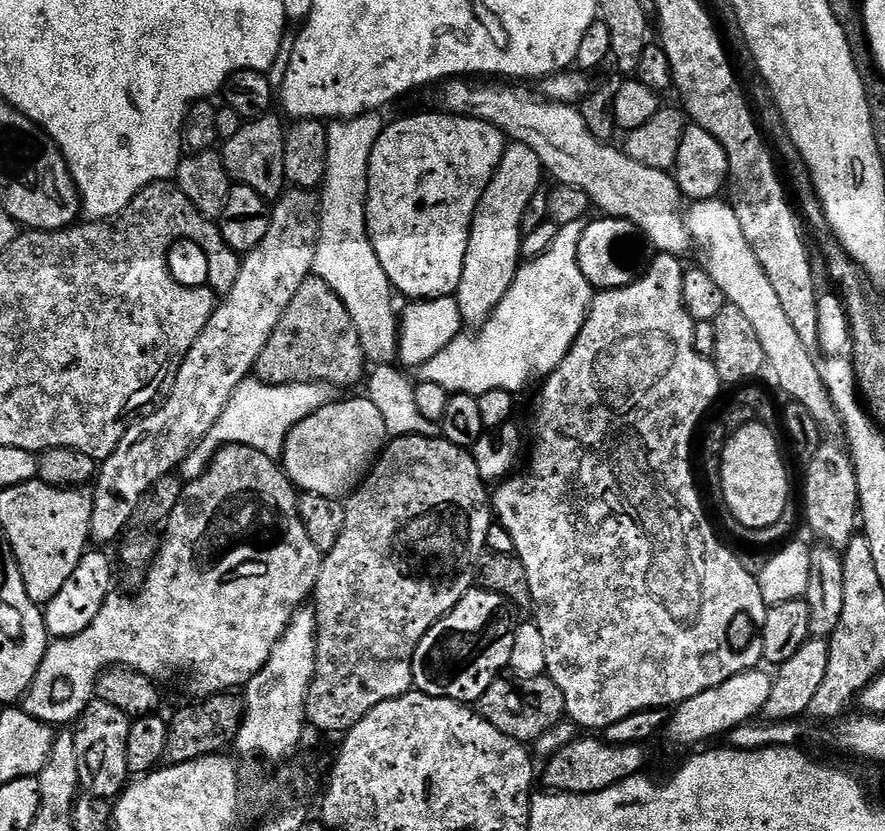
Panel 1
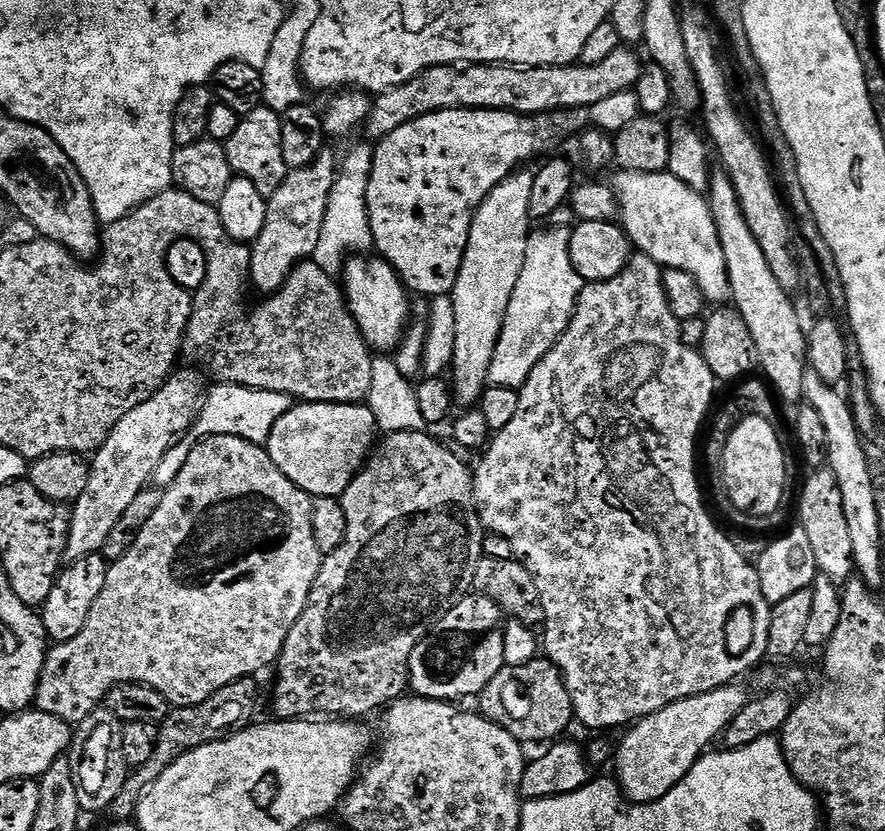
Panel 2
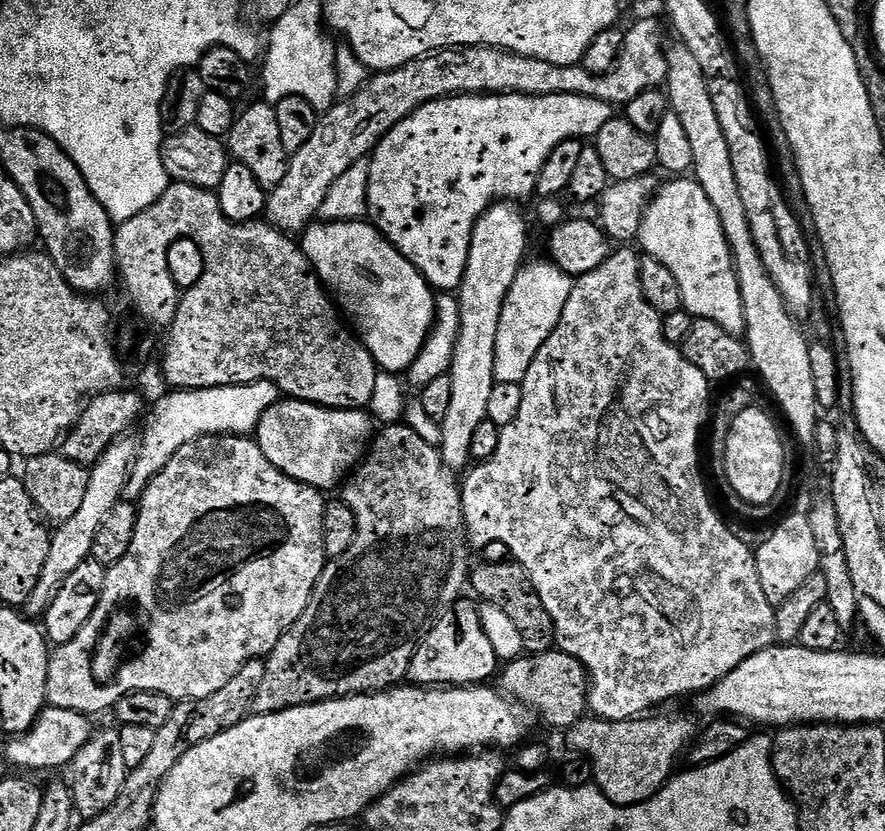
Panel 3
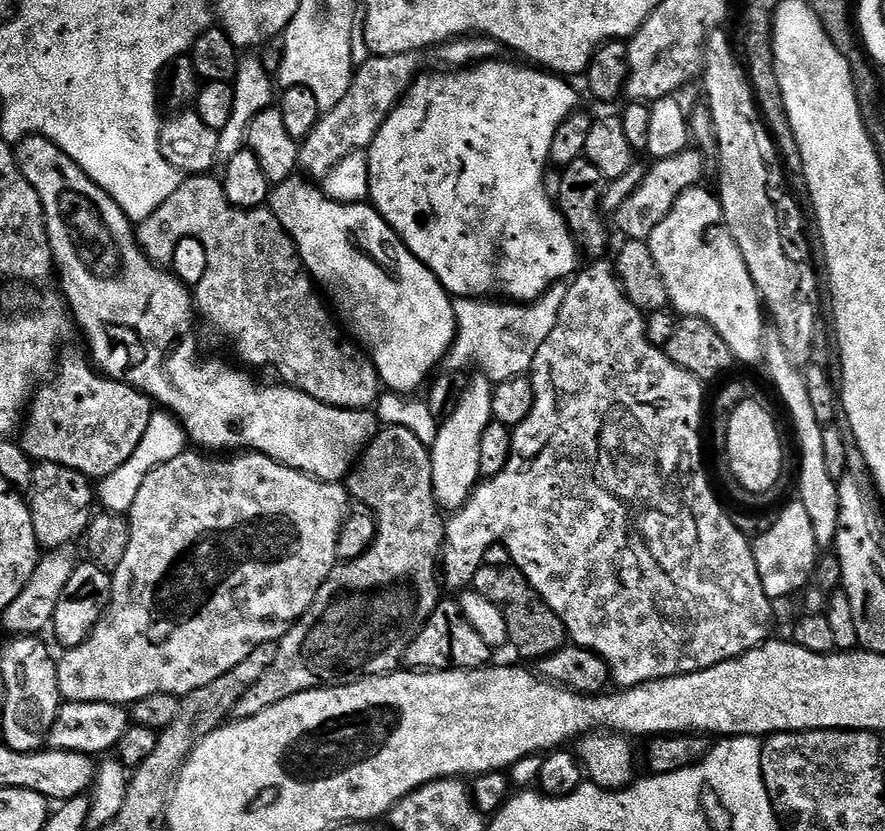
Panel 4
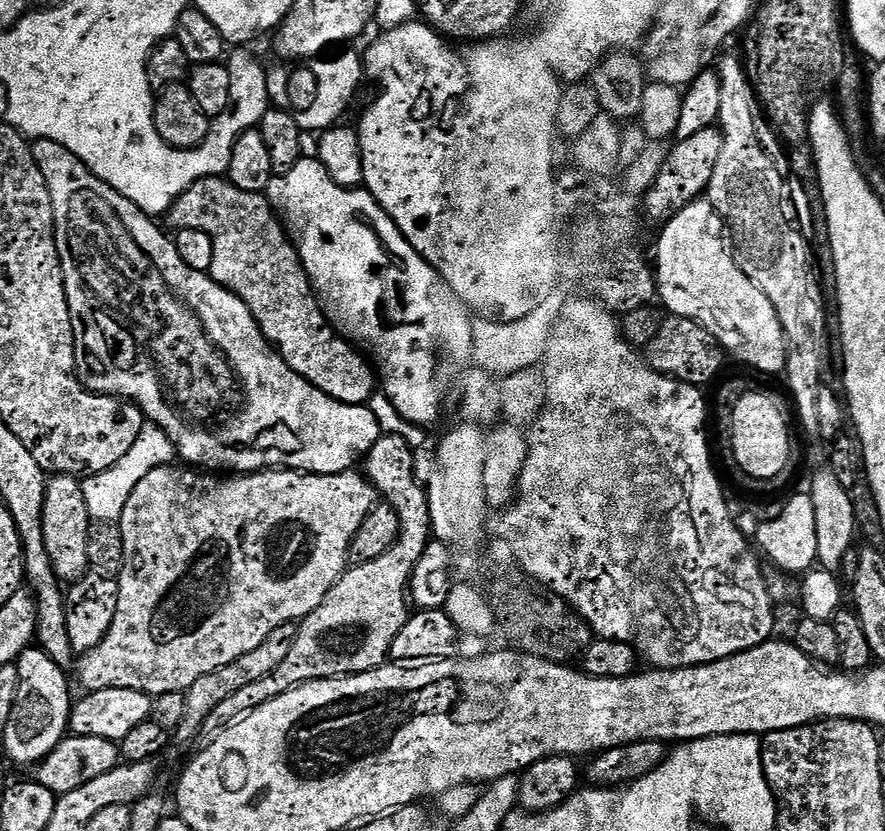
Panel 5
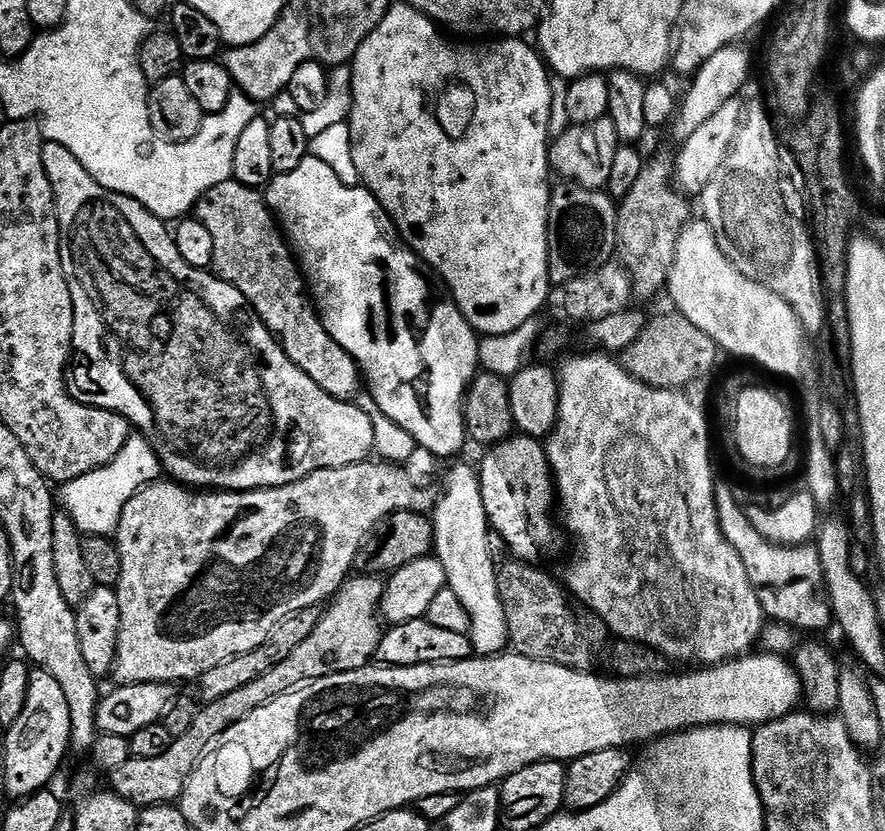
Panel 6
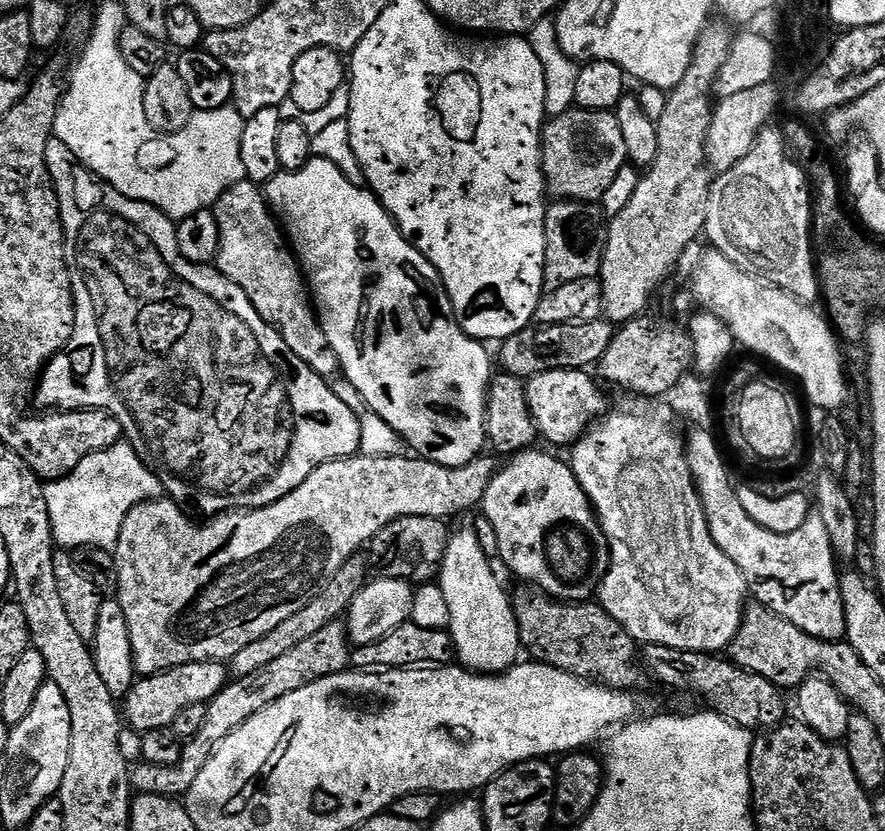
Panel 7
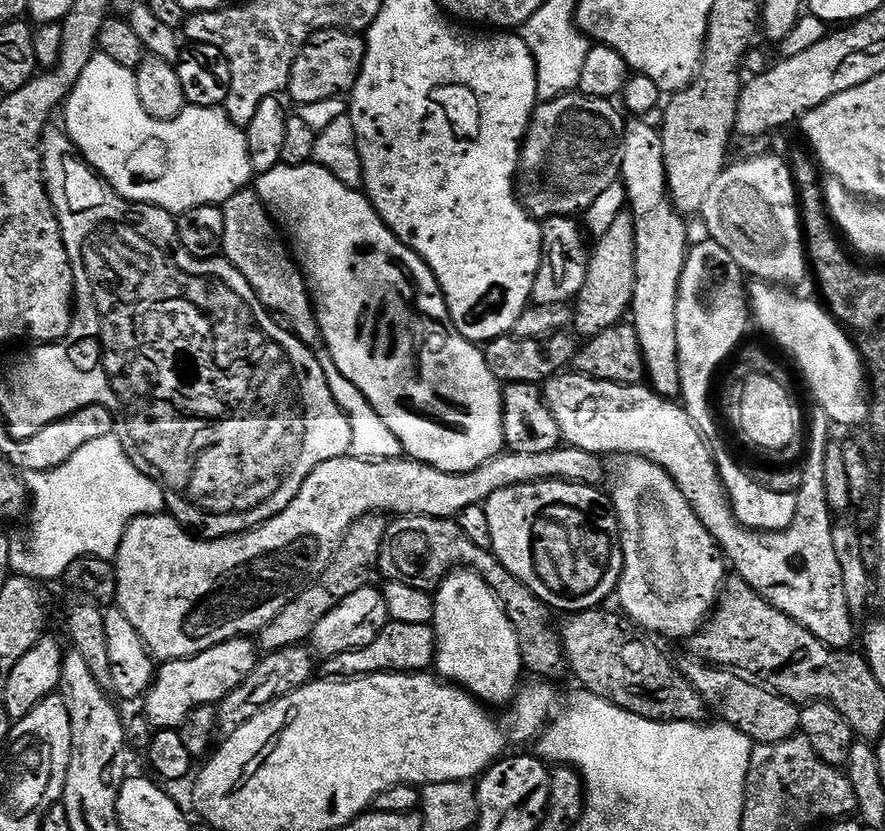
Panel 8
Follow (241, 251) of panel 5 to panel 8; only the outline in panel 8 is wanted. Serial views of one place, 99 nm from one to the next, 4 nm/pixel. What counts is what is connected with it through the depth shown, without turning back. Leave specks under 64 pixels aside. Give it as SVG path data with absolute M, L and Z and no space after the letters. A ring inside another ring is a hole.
M254 190L239 192L228 199L222 207L226 222L223 259L229 260L236 267L238 274L242 274L246 282L250 282L254 294L265 308L281 321L287 322L291 332L301 342L309 346L315 345L321 339L320 323L316 321L316 309L304 274L290 255L287 243L282 239L272 217L268 215L259 194Z

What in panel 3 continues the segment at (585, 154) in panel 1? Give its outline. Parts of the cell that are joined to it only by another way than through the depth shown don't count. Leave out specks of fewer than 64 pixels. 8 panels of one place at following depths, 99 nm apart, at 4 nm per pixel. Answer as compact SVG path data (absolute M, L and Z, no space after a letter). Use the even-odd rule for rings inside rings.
M672 178L668 185L657 191L648 209L644 211L644 219L640 222L638 244L647 255L658 258L662 266L667 266L670 274L678 278L678 286L682 290L683 311L694 318L718 322L724 330L735 336L744 332L744 311L742 310L742 294L738 286L738 278L732 261L732 251L726 242L726 234L722 234L722 222L718 222L718 210L710 206L710 198L706 198L706 190L696 184L692 178Z

